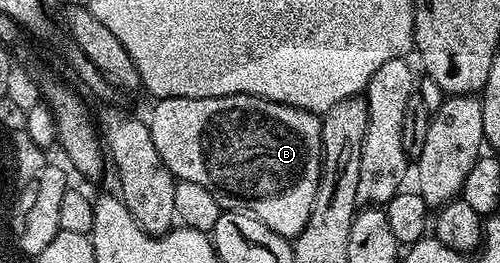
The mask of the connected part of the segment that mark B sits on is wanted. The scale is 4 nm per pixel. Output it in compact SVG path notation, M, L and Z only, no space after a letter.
M243 93L227 97L160 97L153 104L154 110L151 111L150 117L148 116L152 143L156 143L156 151L160 151L160 159L164 159L164 167L168 167L173 177L178 181L197 183L198 186L205 187L207 191L212 191L212 199L216 199L216 203L221 205L223 210L250 213L260 219L264 227L272 227L276 235L293 239L300 235L300 231L304 231L308 215L312 215L318 180L322 174L322 119L319 114Z

